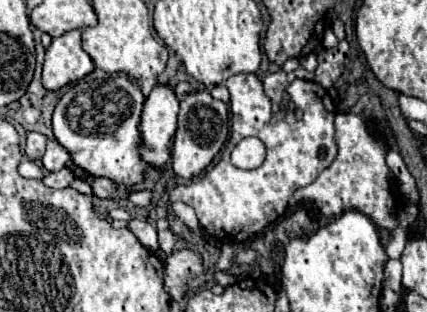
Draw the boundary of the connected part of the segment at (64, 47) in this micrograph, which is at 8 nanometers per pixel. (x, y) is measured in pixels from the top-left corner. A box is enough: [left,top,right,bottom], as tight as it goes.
[42,30,94,92]

